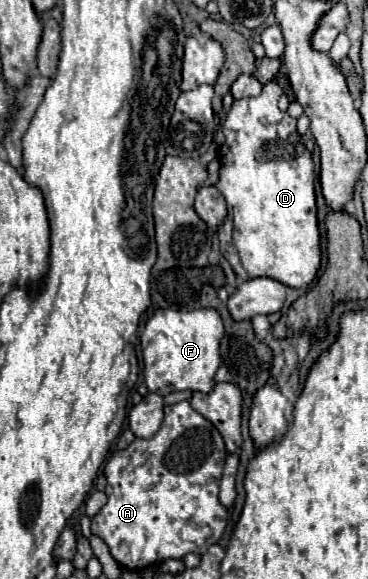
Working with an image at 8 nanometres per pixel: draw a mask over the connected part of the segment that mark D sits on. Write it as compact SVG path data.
M270 81L258 97L236 99L226 115L226 141L220 147L220 179L216 187L228 205L228 223L218 229L218 237L224 257L238 277L272 277L290 287L306 287L316 277L322 259L314 195L316 173L312 155L306 151L300 133L296 131L296 119L278 109L278 99L282 95L282 87L276 81Z

